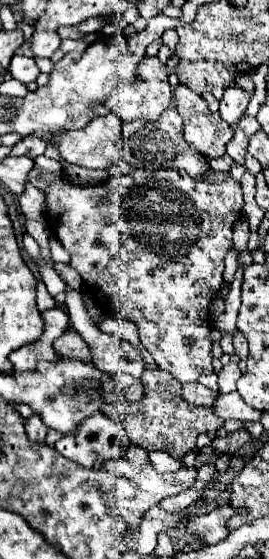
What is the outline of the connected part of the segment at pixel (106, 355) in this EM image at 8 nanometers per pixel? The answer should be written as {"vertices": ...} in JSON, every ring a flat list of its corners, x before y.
{"vertices":[[64,287,66,293,66,307,70,325,82,335,82,339,88,343,92,351,92,365,100,371,120,375,130,373,134,377,140,377,144,371,144,361,138,355,134,347,128,347,128,343,118,341,116,337,98,331,98,327,90,321,90,315,84,309,82,295,74,291,72,287]]}

